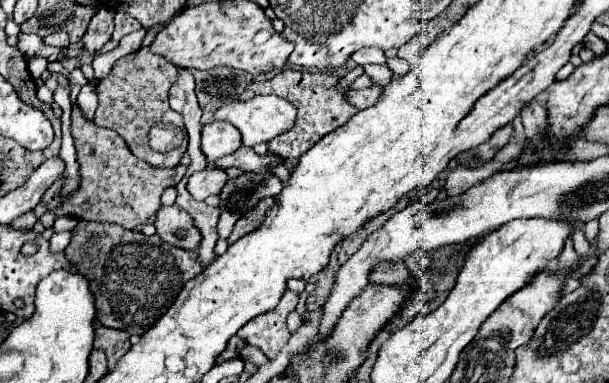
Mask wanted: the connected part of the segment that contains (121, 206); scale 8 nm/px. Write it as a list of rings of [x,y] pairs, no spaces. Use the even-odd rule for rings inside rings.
[[[76,106],[72,110],[72,136],[76,142],[76,152],[78,152],[78,162],[80,162],[80,188],[60,206],[60,188],[62,180],[56,180],[44,194],[44,202],[48,202],[48,210],[56,210],[58,216],[76,216],[84,220],[96,220],[96,222],[114,222],[120,224],[128,230],[134,230],[150,216],[158,212],[160,196],[168,186],[176,186],[180,178],[186,172],[186,166],[176,166],[176,168],[154,168],[146,164],[144,160],[136,158],[124,140],[108,128],[98,128],[96,124],[88,122],[82,114],[80,108]]]

